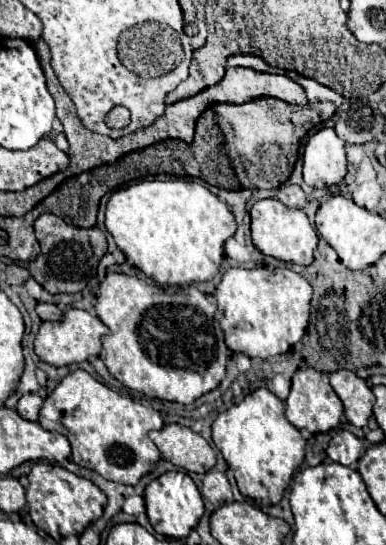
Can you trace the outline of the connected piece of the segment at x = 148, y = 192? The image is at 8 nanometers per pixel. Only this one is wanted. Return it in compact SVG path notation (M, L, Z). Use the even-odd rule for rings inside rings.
M145 180L111 194L105 210L105 228L147 278L157 284L209 282L221 266L223 244L235 234L237 224L215 194L195 180Z

